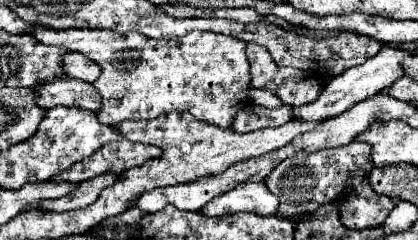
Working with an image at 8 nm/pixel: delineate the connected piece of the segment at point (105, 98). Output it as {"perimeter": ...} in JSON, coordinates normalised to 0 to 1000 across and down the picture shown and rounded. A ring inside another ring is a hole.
{"perimeter":[[[81,108],[62,142],[77,142],[100,183],[191,217],[244,283],[244,308],[225,342],[225,367],[244,400],[244,450],[230,475],[258,525],[292,500],[359,500],[421,458],[455,467],[464,492],[522,533],[550,533],[569,450],[579,450],[579,392],[598,375],[589,183],[555,150],[459,125],[435,158],[364,167],[321,133],[273,142],[268,125],[215,117],[134,125],[120,108]]]}

